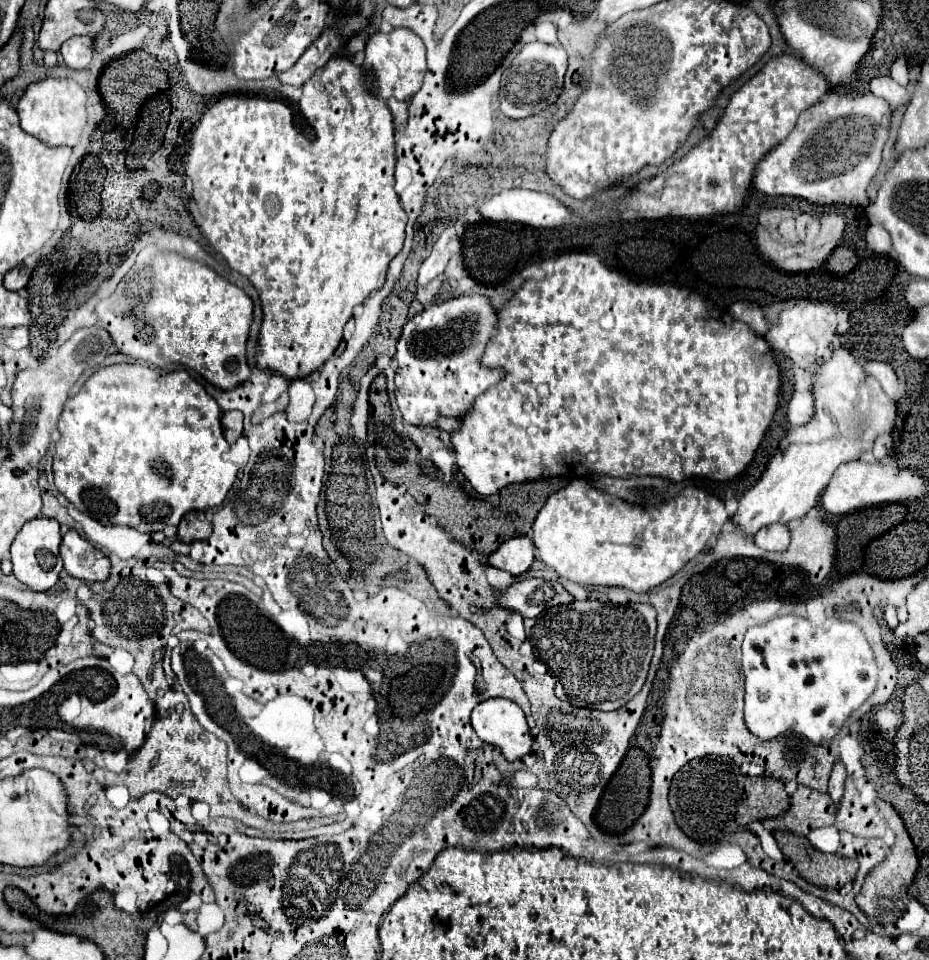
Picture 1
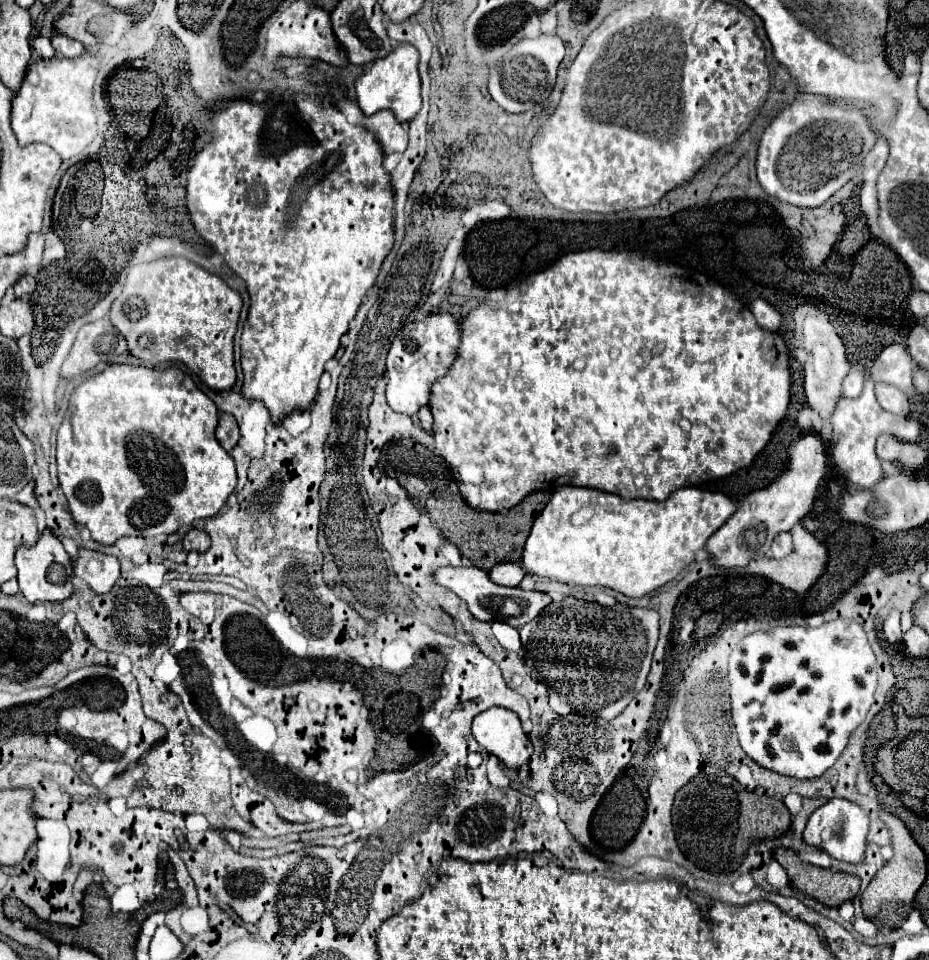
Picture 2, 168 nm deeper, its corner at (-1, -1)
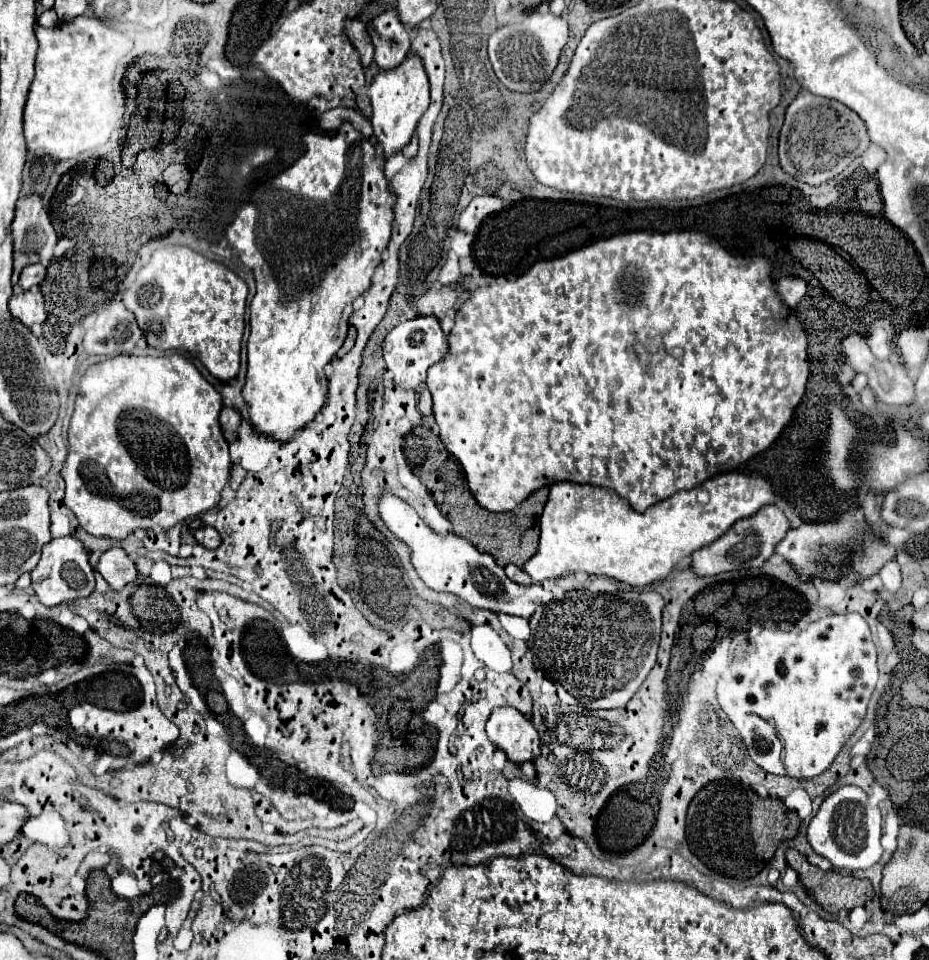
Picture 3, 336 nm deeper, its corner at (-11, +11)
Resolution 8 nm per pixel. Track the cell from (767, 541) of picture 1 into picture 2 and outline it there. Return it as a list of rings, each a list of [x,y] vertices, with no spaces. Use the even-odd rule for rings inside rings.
[[[781,532],[771,544],[771,556],[773,558],[785,558],[791,550],[793,550],[793,542],[791,542],[789,532]]]

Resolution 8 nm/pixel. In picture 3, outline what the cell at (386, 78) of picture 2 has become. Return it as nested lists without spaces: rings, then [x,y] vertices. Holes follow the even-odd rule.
[[[407,54],[407,58],[397,68],[381,70],[369,86],[369,98],[373,106],[371,124],[377,142],[383,146],[385,156],[391,156],[411,140],[419,118],[429,108],[429,78],[423,60],[417,54]]]

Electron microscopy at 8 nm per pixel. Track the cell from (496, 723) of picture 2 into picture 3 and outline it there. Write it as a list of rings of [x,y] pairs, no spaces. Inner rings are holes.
[[[495,708],[487,720],[487,736],[515,764],[535,760],[541,754],[539,734],[533,722],[517,708]]]

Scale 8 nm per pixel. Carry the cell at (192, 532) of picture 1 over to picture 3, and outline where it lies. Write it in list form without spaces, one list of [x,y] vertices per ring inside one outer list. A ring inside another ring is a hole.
[[[203,526],[195,532],[195,540],[205,548],[217,548],[221,544],[221,536],[213,526]]]

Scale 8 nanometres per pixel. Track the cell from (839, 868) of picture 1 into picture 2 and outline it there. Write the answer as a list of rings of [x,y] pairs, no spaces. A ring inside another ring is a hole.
[[[779,848],[775,860],[787,870],[789,882],[799,888],[803,894],[819,900],[825,906],[839,908],[843,902],[849,902],[859,892],[859,878],[817,868],[813,864],[803,864],[793,850]]]

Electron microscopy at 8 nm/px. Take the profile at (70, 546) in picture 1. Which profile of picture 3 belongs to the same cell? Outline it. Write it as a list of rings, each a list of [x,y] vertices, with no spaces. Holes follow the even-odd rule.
[[[111,548],[103,552],[97,570],[113,590],[121,590],[125,584],[137,578],[137,568],[123,548]]]

